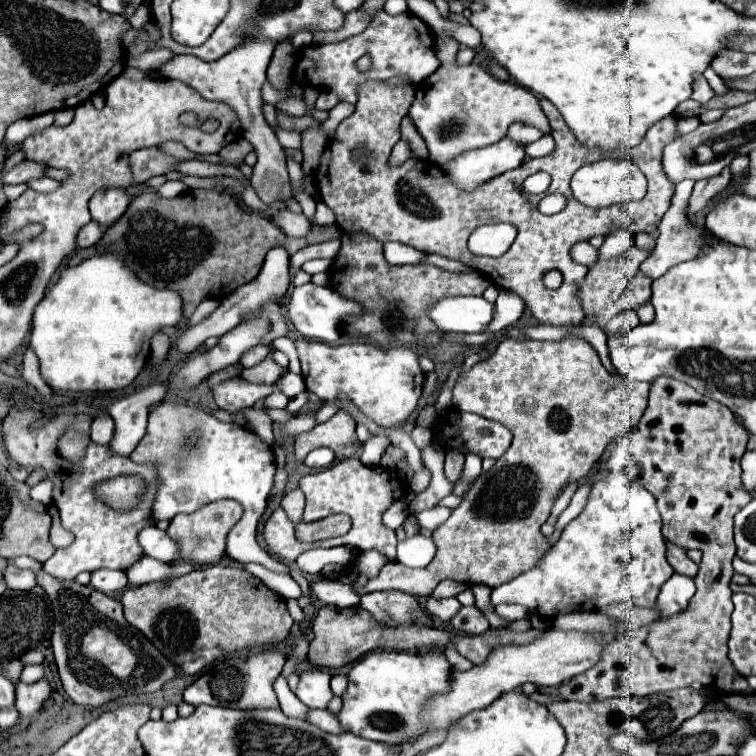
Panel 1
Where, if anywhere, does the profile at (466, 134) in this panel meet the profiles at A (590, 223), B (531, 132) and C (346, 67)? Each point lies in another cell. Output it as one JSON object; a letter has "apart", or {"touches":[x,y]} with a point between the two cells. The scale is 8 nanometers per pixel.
{"A":{"touches":[544,115]},"B":{"touches":[525,123]},"C":{"touches":[436,68]}}

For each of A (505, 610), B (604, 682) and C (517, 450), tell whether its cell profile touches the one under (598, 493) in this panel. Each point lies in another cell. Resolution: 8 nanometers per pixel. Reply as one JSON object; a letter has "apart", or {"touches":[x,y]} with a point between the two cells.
{"A":{"touches":[515,603]},"B":{"touches":[655,504]},"C":{"touches":[523,571]}}

